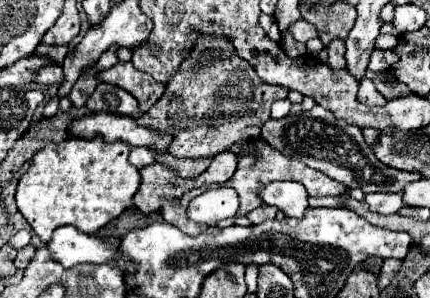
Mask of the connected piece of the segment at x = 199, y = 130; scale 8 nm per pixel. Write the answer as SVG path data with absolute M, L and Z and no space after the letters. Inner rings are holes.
M198 35L190 57L168 81L164 97L154 109L138 117L138 123L170 133L172 143L168 153L174 157L210 157L238 141L260 137L262 125L270 119L270 105L276 99L286 99L288 93L290 91L280 85L266 85L260 81L254 69L236 55L228 39Z

